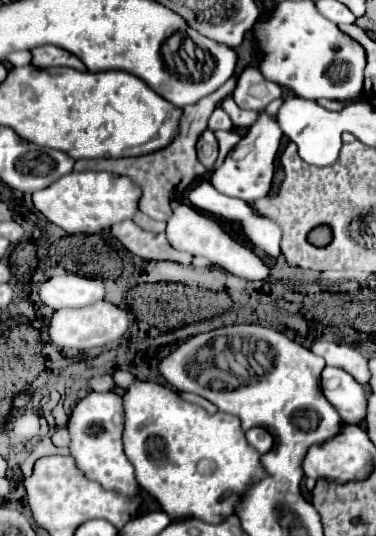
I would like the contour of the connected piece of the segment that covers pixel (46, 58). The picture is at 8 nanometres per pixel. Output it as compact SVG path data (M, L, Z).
M38 46L32 50L32 64L38 68L48 68L48 66L68 66L76 68L80 72L86 72L86 66L70 52L58 48L58 46Z

